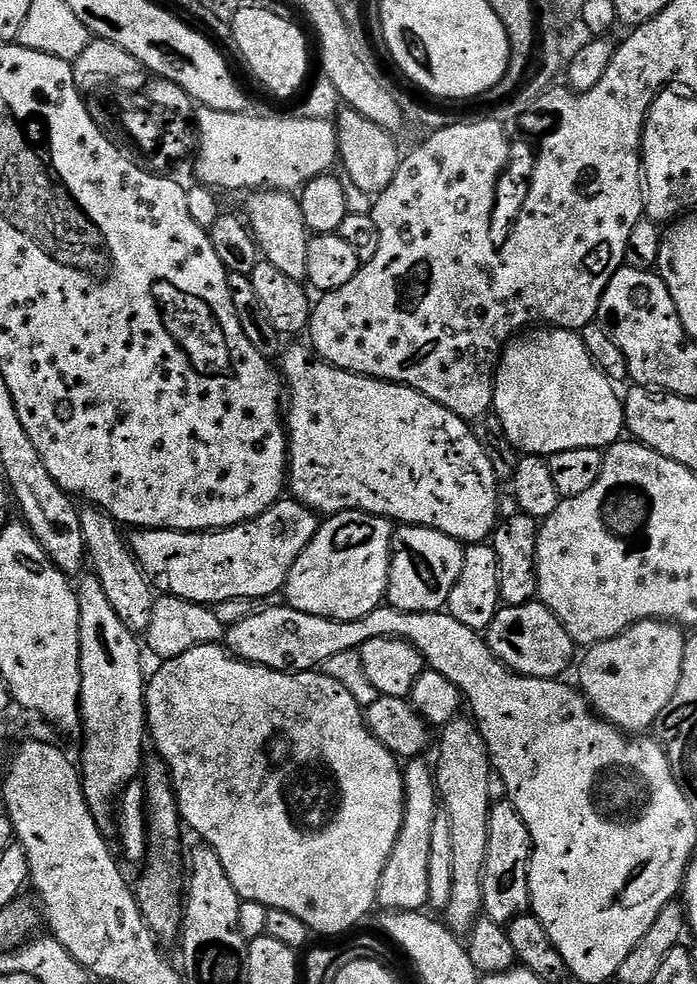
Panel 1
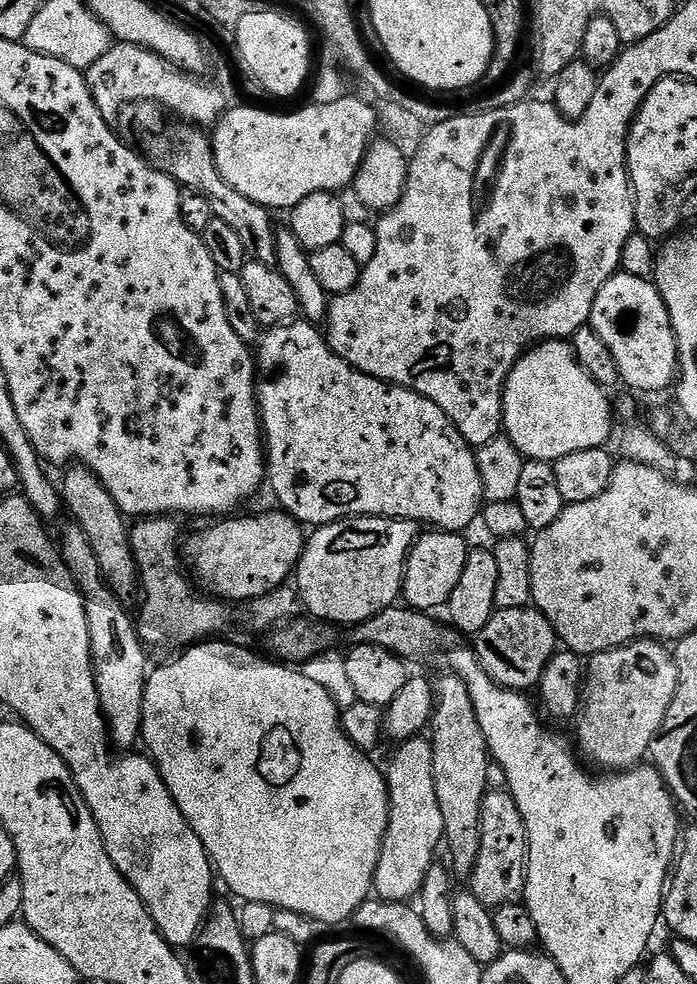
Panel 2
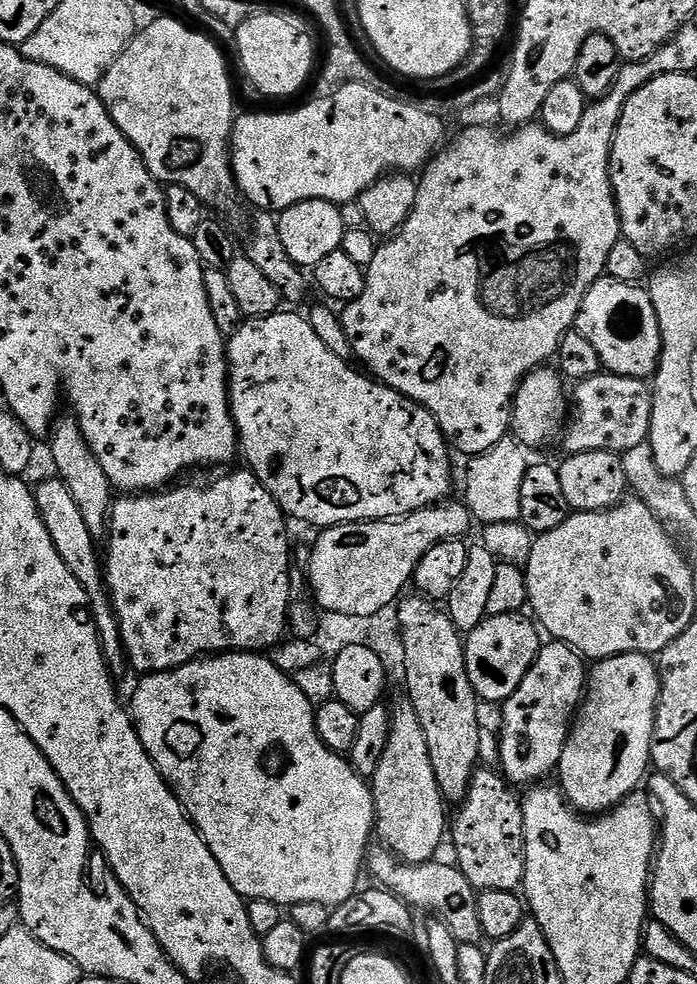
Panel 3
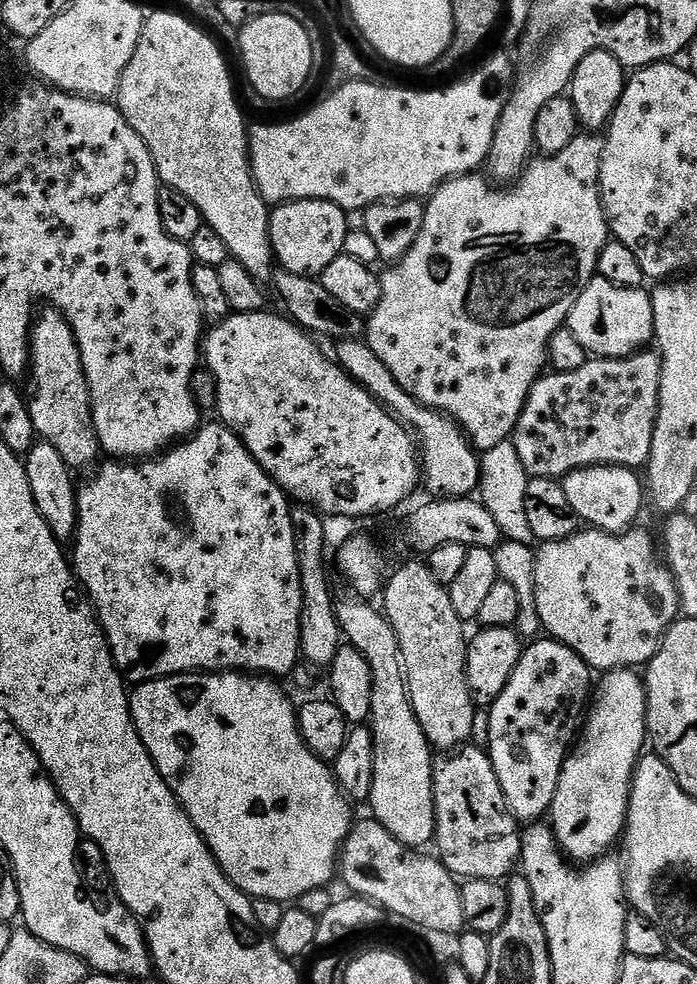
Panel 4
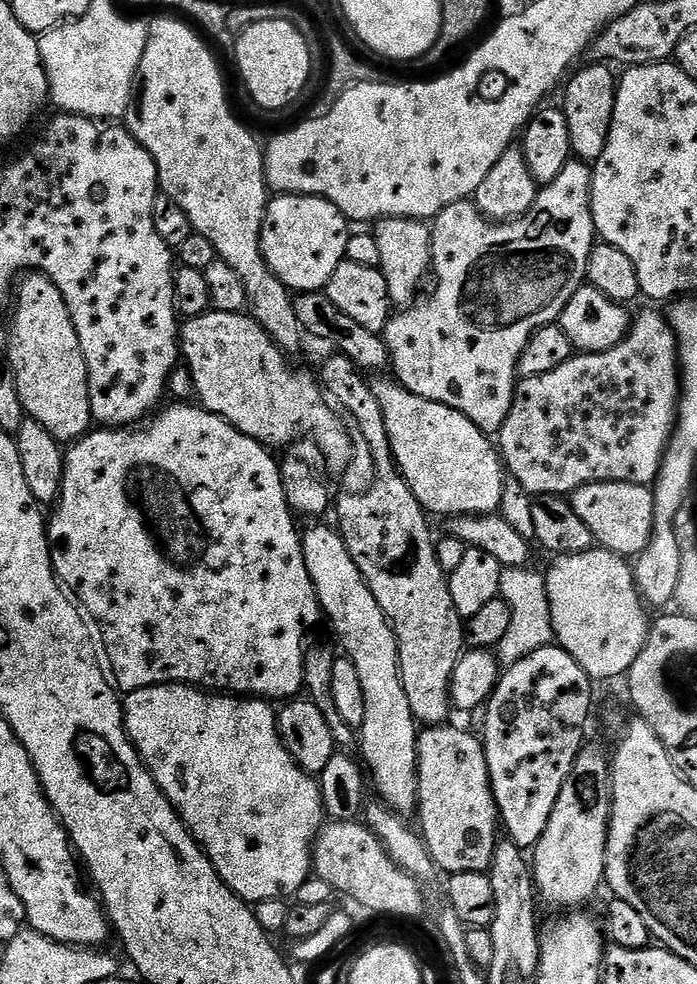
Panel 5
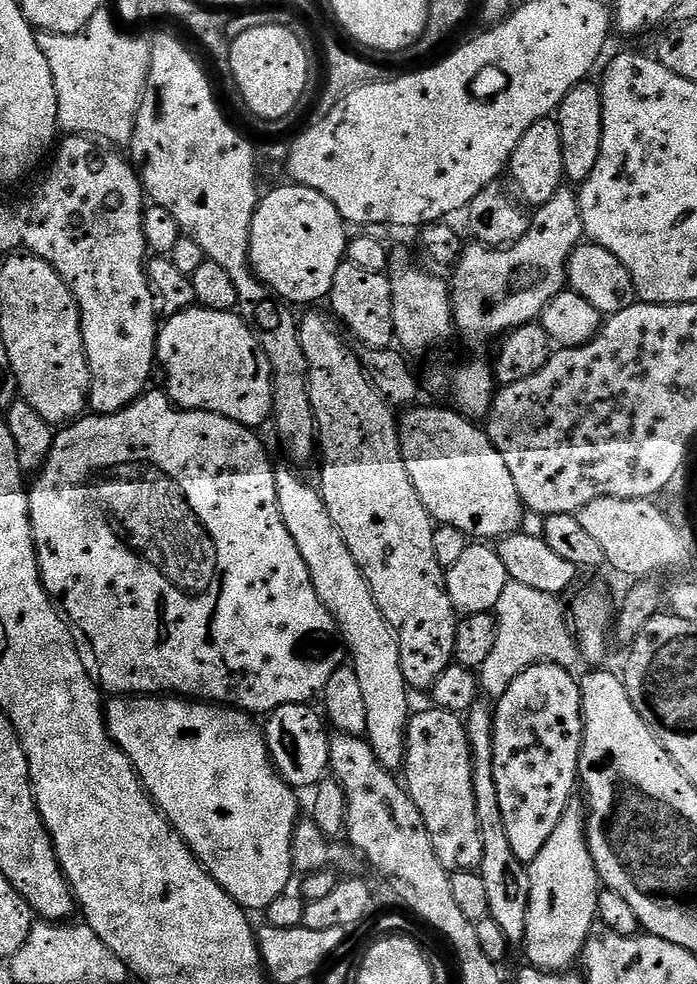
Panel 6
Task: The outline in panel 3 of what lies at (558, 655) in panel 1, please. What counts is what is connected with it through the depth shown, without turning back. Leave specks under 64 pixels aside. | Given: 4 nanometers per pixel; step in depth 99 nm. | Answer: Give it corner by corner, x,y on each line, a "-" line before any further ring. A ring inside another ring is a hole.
524,614
487,615
473,632
467,633
464,640
466,674
470,678
470,686
485,705
503,705
512,697
514,690
522,686
522,678
526,678
540,653
540,636
541,629

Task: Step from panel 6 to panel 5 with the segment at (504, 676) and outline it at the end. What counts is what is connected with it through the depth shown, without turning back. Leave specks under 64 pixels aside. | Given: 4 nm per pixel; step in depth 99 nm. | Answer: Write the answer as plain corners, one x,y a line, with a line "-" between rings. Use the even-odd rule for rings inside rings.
529,567
506,568
500,574
499,599
510,606
510,630
502,638
498,649
501,665
511,666
522,658
534,654
534,650
549,647
554,640
554,626
550,616
550,602
546,594
546,576
543,571
530,572

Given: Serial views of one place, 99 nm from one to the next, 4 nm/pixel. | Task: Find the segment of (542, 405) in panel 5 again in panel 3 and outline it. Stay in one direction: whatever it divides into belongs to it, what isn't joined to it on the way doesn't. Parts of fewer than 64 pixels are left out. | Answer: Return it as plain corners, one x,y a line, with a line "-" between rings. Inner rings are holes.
601,374
581,380
573,388
576,389
570,392
570,419
562,432
565,453
606,450
623,454
647,441
652,417
652,389
648,380

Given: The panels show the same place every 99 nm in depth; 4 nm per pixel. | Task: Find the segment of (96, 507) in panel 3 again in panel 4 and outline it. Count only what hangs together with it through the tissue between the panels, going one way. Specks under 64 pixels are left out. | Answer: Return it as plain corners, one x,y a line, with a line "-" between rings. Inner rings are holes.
51,306
45,307
45,309
45,312
37,311
35,313
30,333
30,377
32,376
32,381
29,382
28,388
26,384
28,409
30,418
34,418
34,430
37,437
43,443
54,446
54,450
58,450
58,454
62,454
62,458
68,463
69,468
79,470
79,468
86,467
87,464
95,465
101,459
99,456
102,456
98,430
94,426
92,417
92,395
88,389
78,342
74,338
72,328
61,312
57,312

